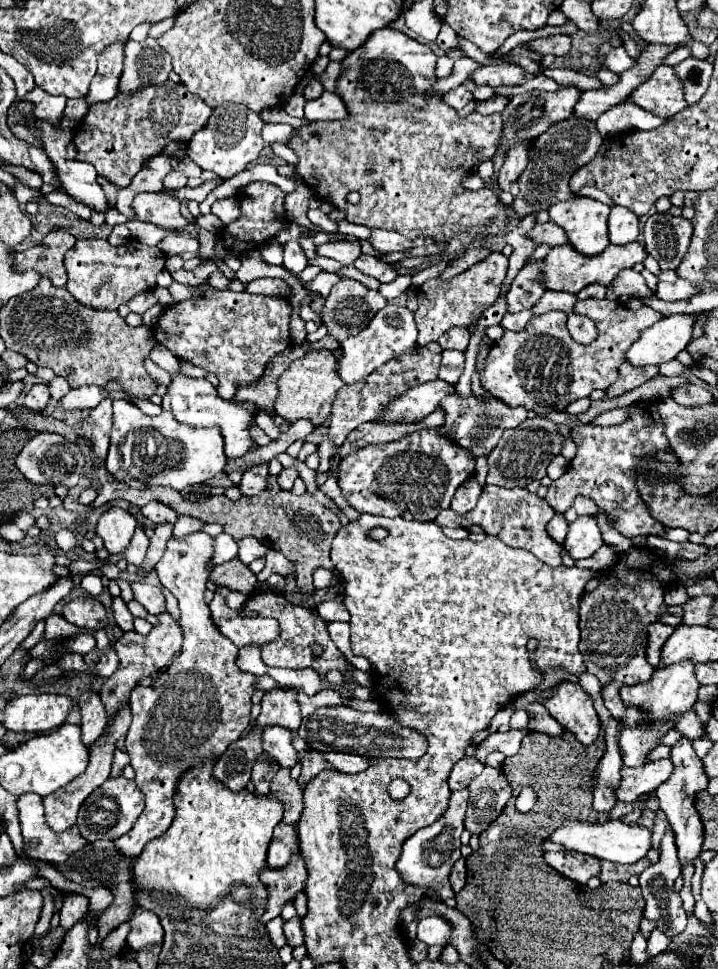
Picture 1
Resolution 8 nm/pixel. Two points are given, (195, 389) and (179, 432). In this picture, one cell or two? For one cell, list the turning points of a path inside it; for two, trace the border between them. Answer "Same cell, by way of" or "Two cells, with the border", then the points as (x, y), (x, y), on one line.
Two cells, with the border (163, 410), (167, 409), (168, 412), (172, 413), (172, 416), (175, 416), (177, 421), (186, 423), (191, 427), (216, 427), (220, 428), (221, 433)

